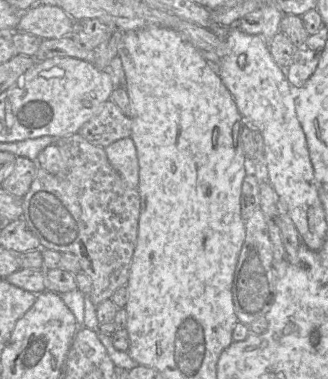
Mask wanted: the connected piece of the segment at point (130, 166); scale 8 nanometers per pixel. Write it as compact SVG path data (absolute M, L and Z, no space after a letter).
M131 137L119 139L104 148L110 165L129 188L138 189L139 162L136 146Z

